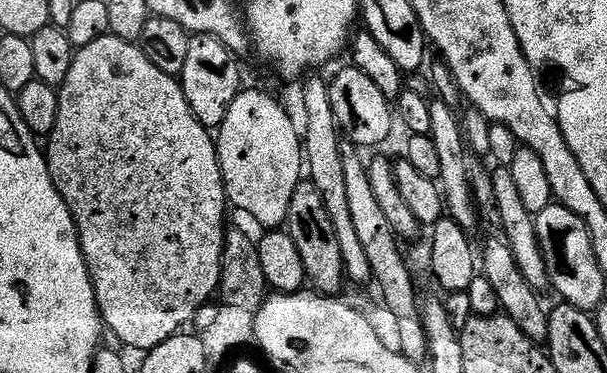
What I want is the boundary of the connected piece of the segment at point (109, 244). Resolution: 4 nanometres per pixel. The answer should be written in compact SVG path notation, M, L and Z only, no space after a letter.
M105 35L92 45L84 45L74 52L72 69L68 77L62 82L58 92L58 112L56 125L48 136L44 147L46 164L52 173L52 181L64 197L68 209L72 213L74 223L78 227L78 240L94 282L94 292L98 298L98 312L107 332L110 331L126 347L135 347L139 353L152 350L156 345L168 341L172 336L179 334L182 327L193 324L194 314L201 307L207 306L210 299L215 298L222 282L222 254L226 249L226 183L222 179L222 170L218 164L218 149L213 134L202 124L196 121L192 109L182 92L182 84L175 76L166 74L142 52L137 42L129 43L115 35Z

